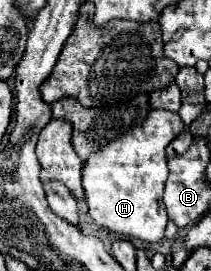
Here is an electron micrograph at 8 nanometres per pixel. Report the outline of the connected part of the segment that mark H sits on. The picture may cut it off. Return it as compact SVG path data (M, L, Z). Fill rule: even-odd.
M153 109L141 125L89 155L83 167L83 189L89 215L99 227L147 243L157 243L163 239L167 225L163 189L169 175L165 147L181 131L183 121L177 113Z

